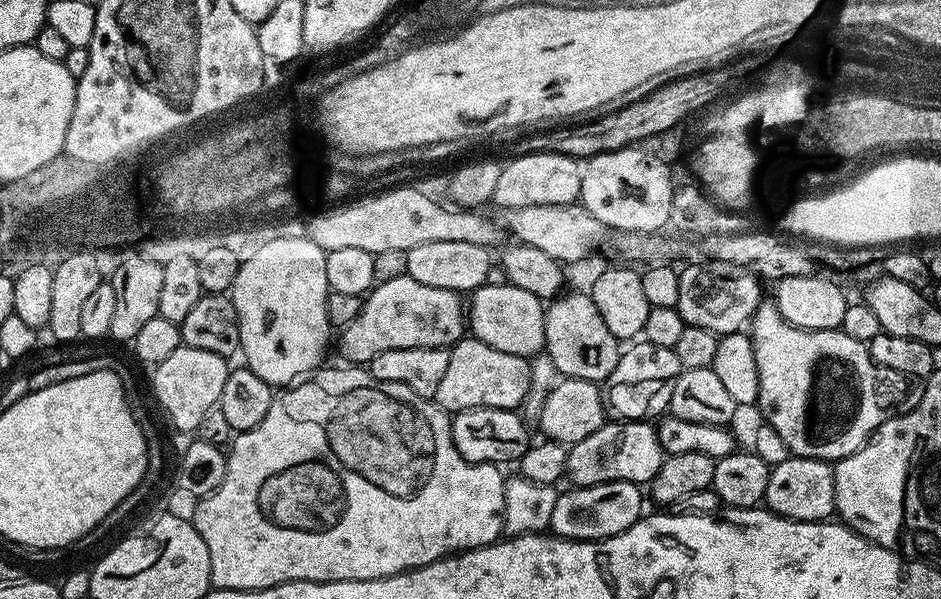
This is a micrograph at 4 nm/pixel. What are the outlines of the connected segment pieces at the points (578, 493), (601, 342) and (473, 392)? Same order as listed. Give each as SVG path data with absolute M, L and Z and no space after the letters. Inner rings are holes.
M625 480L606 482L585 488L569 487L569 492L561 491L554 502L554 514L550 514L548 528L551 535L567 540L605 540L614 534L622 534L640 519L644 508L641 485Z
M587 291L567 292L555 297L544 308L543 351L561 377L603 382L610 370L618 366L621 341L610 334L610 326L602 322L602 314L598 314L598 306L594 306Z
M465 338L451 345L450 362L446 366L434 402L449 414L467 408L515 409L520 406L516 404L522 403L529 395L531 378L532 366L525 357L494 350L494 346L486 346L486 342L475 338Z

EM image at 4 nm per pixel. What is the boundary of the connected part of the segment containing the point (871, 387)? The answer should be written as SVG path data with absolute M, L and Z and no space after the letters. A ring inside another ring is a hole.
M812 336L812 348L824 352L812 364L811 381L808 372L800 372L800 384L810 384L812 389L807 392L764 392L764 409L759 415L763 423L778 430L791 455L835 462L857 452L872 431L888 421L889 416L901 407L900 399L910 384L894 370L876 365L865 341L849 336Z

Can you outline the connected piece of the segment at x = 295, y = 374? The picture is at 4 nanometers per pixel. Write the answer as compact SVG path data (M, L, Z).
M279 238L277 241L266 241L258 251L247 257L241 263L230 289L240 323L240 352L246 367L273 386L291 385L317 371L325 363L328 339L334 336L334 329L326 318L329 291L326 253L310 240Z

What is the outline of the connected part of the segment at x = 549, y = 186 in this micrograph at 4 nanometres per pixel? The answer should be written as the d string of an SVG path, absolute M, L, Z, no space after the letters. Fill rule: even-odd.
M525 152L513 155L513 160L501 167L498 186L494 186L492 200L497 209L518 206L562 206L574 204L580 198L581 161L574 156L557 152Z

